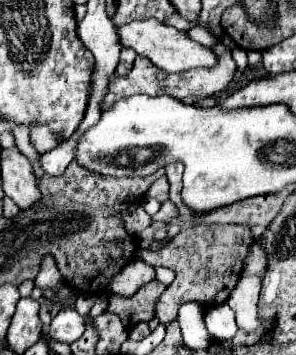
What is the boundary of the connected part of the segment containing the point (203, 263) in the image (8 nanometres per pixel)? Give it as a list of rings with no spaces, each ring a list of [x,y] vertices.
[[[198,224],[198,226],[184,226],[180,234],[174,236],[162,250],[148,250],[148,248],[140,250],[140,258],[146,264],[176,270],[174,282],[170,284],[170,288],[164,290],[164,294],[154,304],[154,316],[160,320],[160,324],[166,326],[168,322],[176,320],[178,308],[186,302],[198,302],[204,310],[224,304],[238,282],[238,276],[242,272],[244,260],[252,244],[254,236],[248,224],[228,224],[228,226]]]

